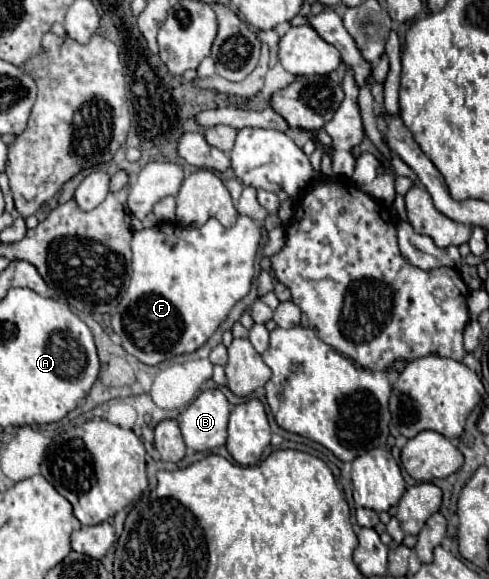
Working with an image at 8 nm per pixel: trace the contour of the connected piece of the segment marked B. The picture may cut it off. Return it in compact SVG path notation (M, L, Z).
M220 389L202 391L188 409L180 413L180 429L186 447L208 451L226 443L230 403Z

